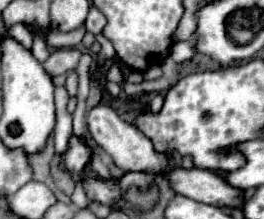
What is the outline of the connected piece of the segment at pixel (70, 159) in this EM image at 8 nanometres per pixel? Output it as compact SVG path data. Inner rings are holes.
M72 137L68 153L62 155L62 167L66 171L84 173L84 165L88 163L90 163L90 149L78 137Z

